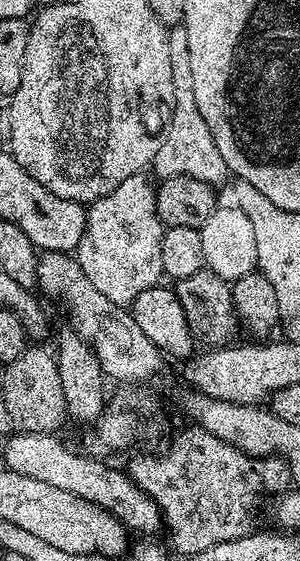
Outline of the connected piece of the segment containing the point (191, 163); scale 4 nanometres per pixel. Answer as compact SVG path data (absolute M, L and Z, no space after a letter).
M183 25L168 29L169 61L173 68L173 116L169 120L167 130L163 134L161 148L155 151L154 165L163 166L166 176L193 176L193 180L201 180L216 188L229 178L225 160L221 160L221 151L213 144L213 132L209 132L209 124L201 117L197 108L197 99L193 92L193 72L189 61L189 32Z

